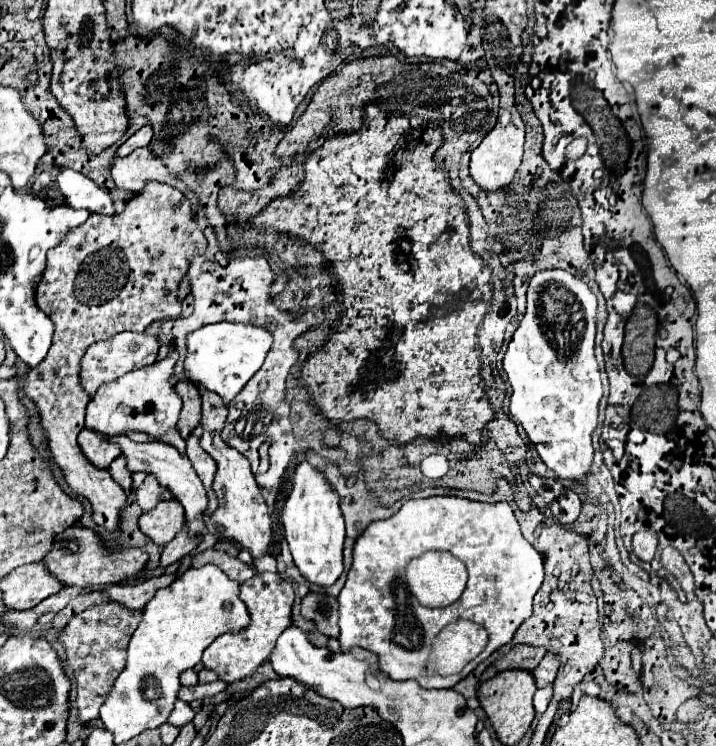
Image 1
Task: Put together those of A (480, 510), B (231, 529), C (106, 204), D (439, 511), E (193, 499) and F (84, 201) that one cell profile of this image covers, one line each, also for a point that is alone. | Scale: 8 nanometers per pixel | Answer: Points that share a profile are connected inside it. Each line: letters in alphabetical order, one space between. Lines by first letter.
A D
B
C F
E

